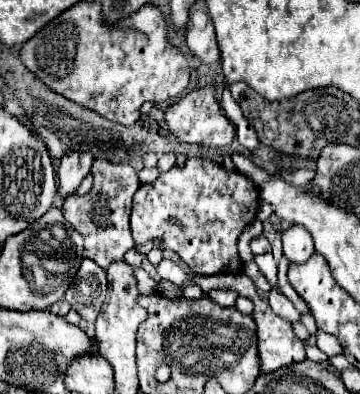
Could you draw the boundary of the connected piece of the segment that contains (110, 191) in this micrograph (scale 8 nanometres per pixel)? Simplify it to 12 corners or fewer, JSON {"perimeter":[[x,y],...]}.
{"perimeter":[[97,158],[93,188],[67,198],[65,220],[85,258],[107,268],[135,246],[127,164]]}

